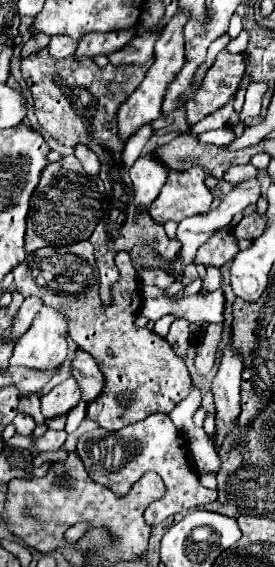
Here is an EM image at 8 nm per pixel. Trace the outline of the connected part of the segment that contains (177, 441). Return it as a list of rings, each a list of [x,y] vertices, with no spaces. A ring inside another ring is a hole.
[[[163,413],[149,415],[147,419],[127,425],[119,431],[105,431],[105,429],[89,431],[81,435],[77,443],[77,455],[81,457],[89,477],[99,485],[109,487],[117,497],[127,495],[129,489],[133,487],[133,481],[139,481],[145,473],[155,471],[163,479],[166,492],[162,498],[146,508],[144,519],[148,525],[157,525],[173,513],[201,507],[217,499],[217,493],[213,489],[207,489],[199,483],[197,473],[191,469],[187,457],[187,445],[185,439],[181,439],[181,431]]]

